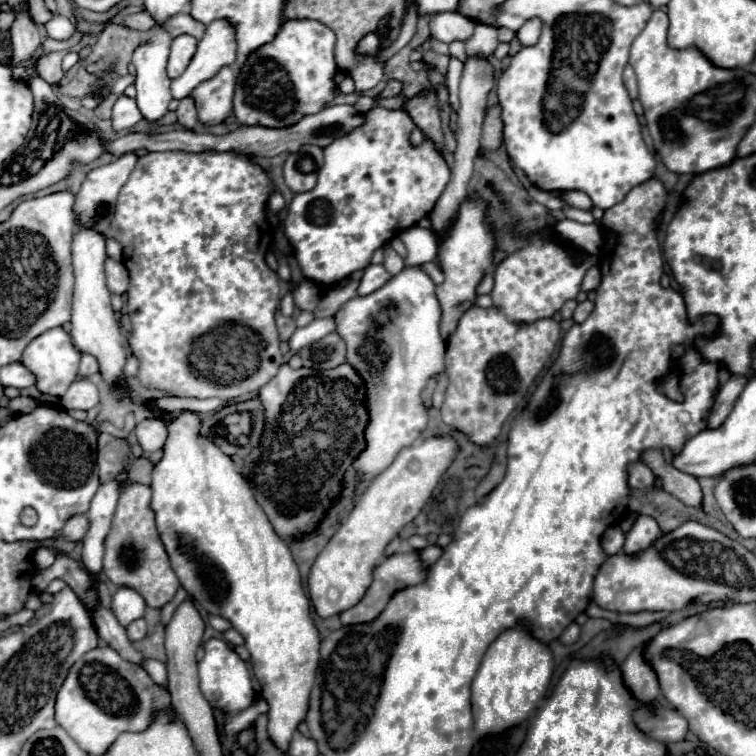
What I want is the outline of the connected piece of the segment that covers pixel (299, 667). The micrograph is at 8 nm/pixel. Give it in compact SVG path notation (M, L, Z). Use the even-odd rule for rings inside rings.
M183 413L181 417L177 419L165 419L167 421L167 427L169 427L169 437L165 441L165 453L163 453L163 459L155 465L153 469L153 483L151 483L151 489L153 489L153 499L151 499L151 509L155 511L157 515L157 529L159 529L159 535L161 535L161 541L165 545L165 551L169 553L169 559L171 559L171 567L175 571L175 575L179 577L181 585L187 589L187 593L203 607L207 609L211 615L221 615L225 619L229 619L233 623L233 627L245 637L245 647L249 649L251 653L251 665L253 665L253 673L257 677L257 681L261 683L261 695L263 699L269 703L269 737L271 741L275 743L277 749L285 751L289 741L291 741L291 735L293 731L297 729L297 725L305 719L307 715L307 709L309 709L309 693L311 693L311 687L313 687L313 681L315 681L315 671L317 671L317 665L319 665L319 631L313 623L313 617L311 617L311 605L309 605L309 599L301 587L301 577L299 577L299 569L291 557L291 551L289 551L289 545L273 531L271 523L267 521L263 509L259 509L253 493L251 493L251 487L247 485L245 477L241 475L241 471L235 467L235 463L217 447L217 445L211 445L211 441L207 441L207 437L199 435L199 419L195 413Z

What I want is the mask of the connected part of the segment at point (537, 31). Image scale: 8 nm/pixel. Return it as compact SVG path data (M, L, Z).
M533 17L531 21L527 21L519 31L517 31L517 37L519 37L519 41L521 41L521 45L535 45L537 43L537 39L539 39L539 35L541 35L541 21L537 19L537 17Z

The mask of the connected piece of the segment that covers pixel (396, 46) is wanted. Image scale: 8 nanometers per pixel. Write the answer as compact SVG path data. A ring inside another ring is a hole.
M411 7L409 13L403 17L403 25L401 25L401 33L399 33L397 41L395 41L389 49L385 49L385 51L381 53L381 59L383 59L383 61L391 59L399 49L403 49L403 47L413 39L415 31L417 31L417 9Z

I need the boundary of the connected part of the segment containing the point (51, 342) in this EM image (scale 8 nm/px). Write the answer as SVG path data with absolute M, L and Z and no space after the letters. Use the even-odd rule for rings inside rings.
M55 327L55 329L49 329L47 333L35 337L21 361L35 373L37 377L37 389L41 393L47 393L47 395L53 395L53 397L63 397L63 393L67 391L67 387L77 379L77 369L79 369L79 359L81 359L81 353L73 347L73 341L71 341L71 335L63 329L63 327Z

